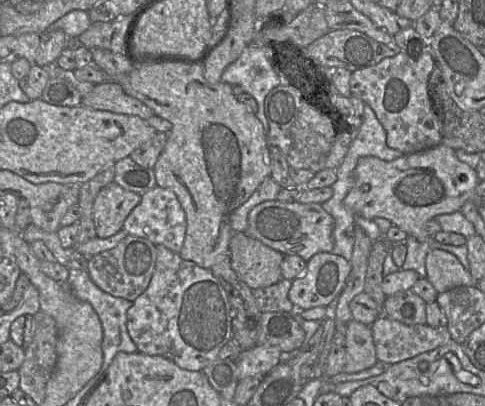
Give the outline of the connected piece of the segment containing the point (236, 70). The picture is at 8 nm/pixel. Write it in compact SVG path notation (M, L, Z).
M248 45L240 56L222 73L221 81L231 86L239 86L257 102L256 117L262 123L268 141L269 126L264 113L264 101L268 93L279 85L291 85L286 76L273 66L266 57L263 46Z

